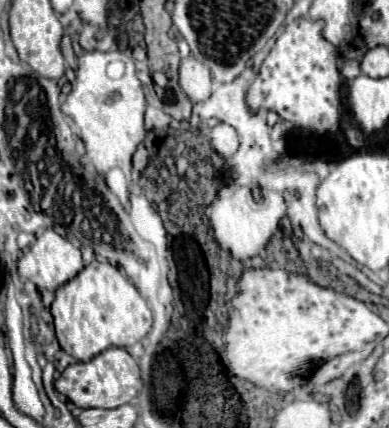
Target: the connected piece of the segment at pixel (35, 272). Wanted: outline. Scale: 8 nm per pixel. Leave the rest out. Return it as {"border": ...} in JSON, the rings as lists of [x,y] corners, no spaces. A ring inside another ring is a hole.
{"border":[[[45,230],[41,238],[19,258],[19,274],[39,288],[57,290],[83,268],[81,250],[53,230]]]}

